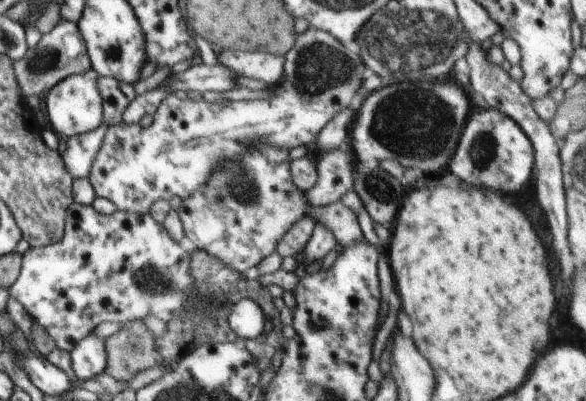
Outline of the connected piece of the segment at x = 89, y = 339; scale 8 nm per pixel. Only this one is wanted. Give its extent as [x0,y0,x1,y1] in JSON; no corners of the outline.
[70,332,107,380]

